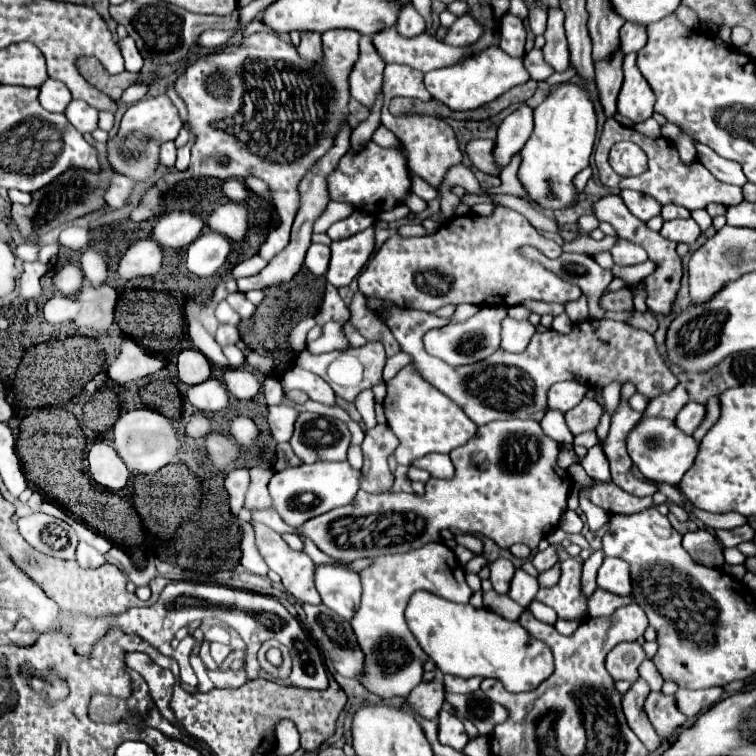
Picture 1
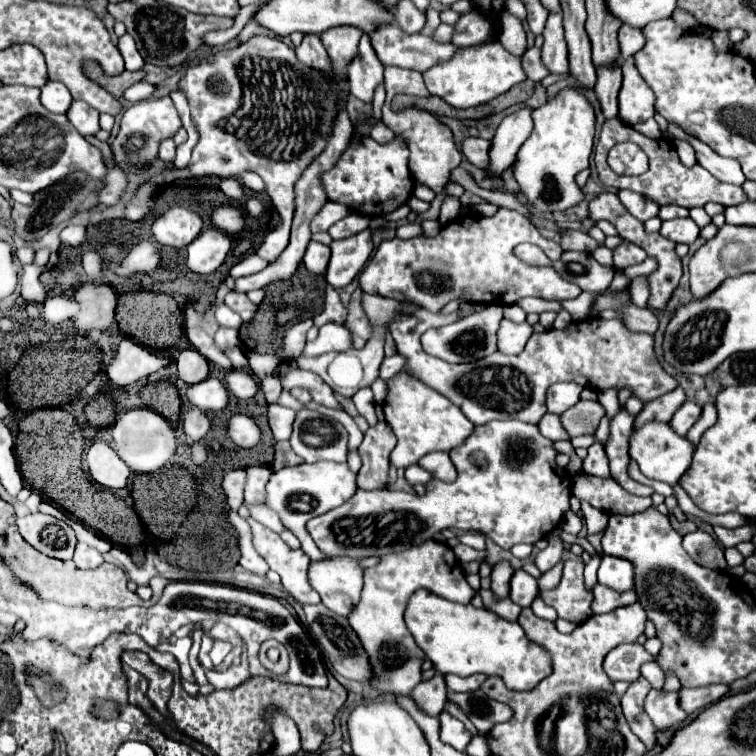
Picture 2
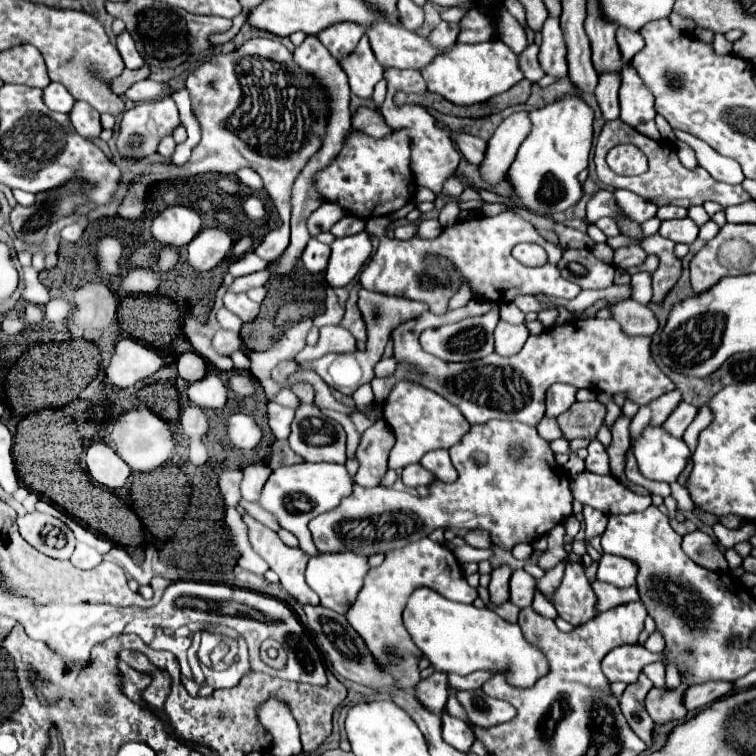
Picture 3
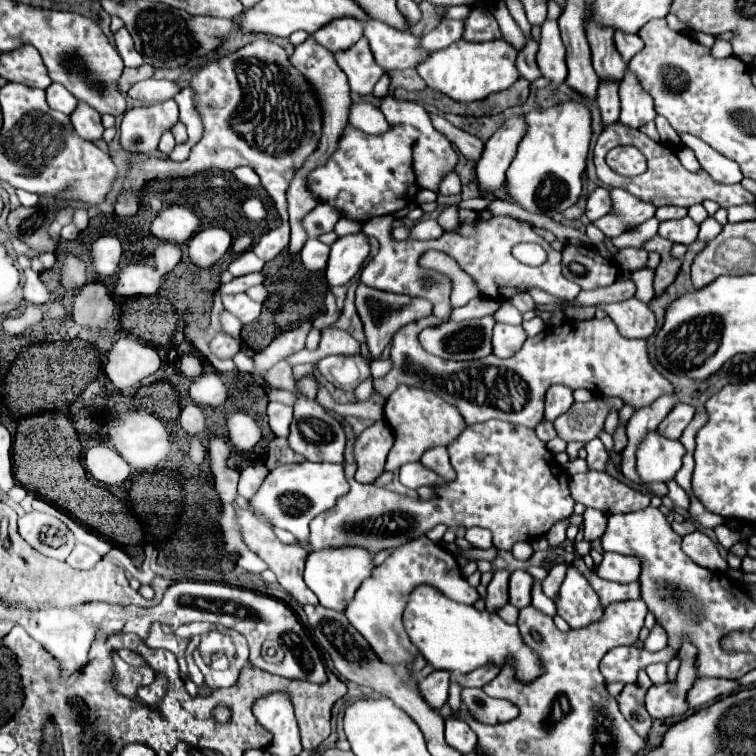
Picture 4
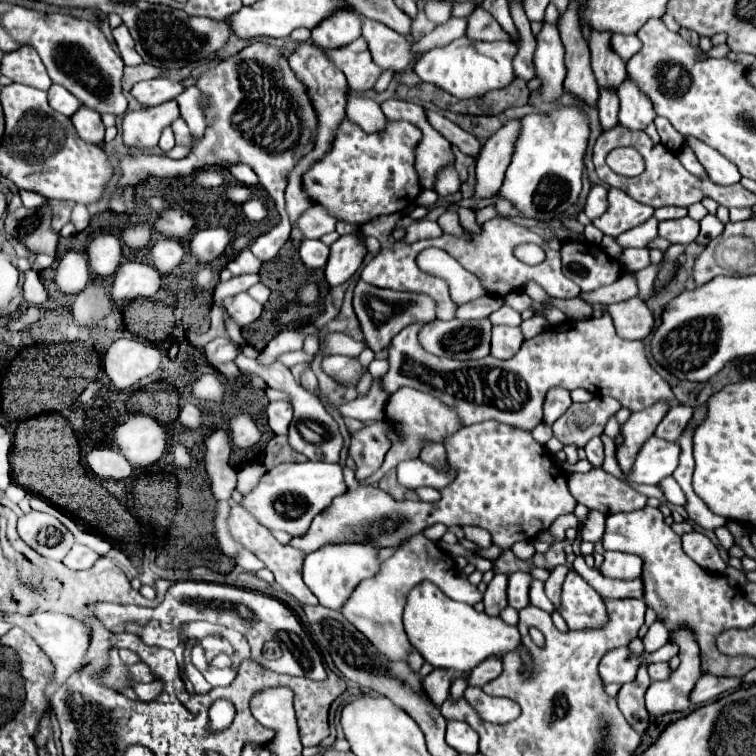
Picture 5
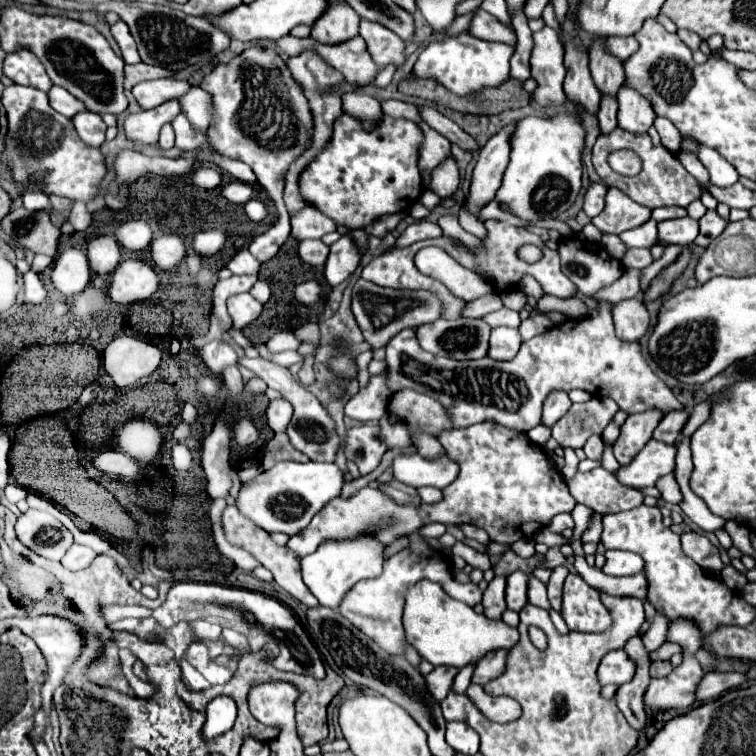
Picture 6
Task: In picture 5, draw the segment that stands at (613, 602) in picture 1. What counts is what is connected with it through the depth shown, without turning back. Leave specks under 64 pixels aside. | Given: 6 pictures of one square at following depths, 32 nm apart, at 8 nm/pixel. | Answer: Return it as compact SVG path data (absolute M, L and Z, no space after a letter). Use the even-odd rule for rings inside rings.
M576 556L574 570L602 596L602 598L644 598L644 580L612 580L600 576L598 568L590 568L584 556Z

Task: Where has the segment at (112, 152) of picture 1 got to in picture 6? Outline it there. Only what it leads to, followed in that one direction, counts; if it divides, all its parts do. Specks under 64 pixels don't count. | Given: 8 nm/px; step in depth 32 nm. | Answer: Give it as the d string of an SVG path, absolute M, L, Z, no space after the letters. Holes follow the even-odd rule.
M168 100L154 110L144 110L128 116L124 122L128 140L142 142L142 144L156 144L162 124L172 122L178 112L180 112L180 102Z

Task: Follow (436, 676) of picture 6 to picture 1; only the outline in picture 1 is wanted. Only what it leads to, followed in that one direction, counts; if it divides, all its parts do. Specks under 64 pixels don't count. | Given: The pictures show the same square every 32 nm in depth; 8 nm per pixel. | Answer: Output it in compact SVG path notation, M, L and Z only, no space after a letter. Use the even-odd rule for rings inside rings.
M434 678L430 682L420 682L406 698L412 708L424 716L424 718L436 718L438 712L442 710L442 704L446 700L444 692L444 682L440 678Z

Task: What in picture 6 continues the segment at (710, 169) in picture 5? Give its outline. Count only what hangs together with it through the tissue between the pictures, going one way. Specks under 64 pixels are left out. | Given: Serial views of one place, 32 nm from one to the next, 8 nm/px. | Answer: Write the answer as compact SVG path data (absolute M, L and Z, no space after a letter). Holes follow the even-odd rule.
M700 146L698 158L700 158L700 162L708 168L708 172L710 172L710 182L712 182L712 184L718 184L718 186L724 188L724 186L730 186L730 184L738 182L738 174L736 174L734 166L728 164L718 152L712 152L710 148Z

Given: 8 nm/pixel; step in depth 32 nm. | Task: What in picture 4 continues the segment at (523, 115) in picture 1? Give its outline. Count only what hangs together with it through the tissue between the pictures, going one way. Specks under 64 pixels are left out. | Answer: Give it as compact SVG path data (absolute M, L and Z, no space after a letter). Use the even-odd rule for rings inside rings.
M512 116L484 144L484 152L476 162L478 192L482 196L496 192L504 184L504 174L516 154L516 146L524 130L526 130L524 116Z

